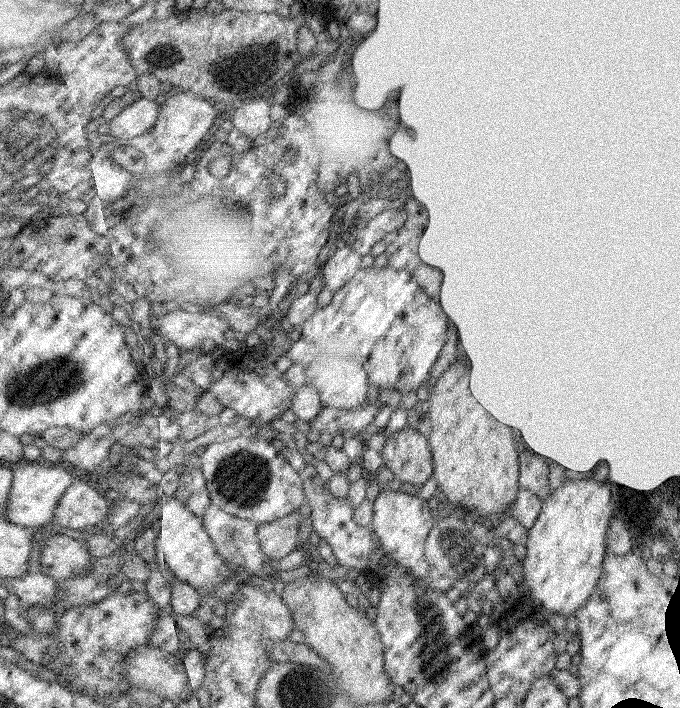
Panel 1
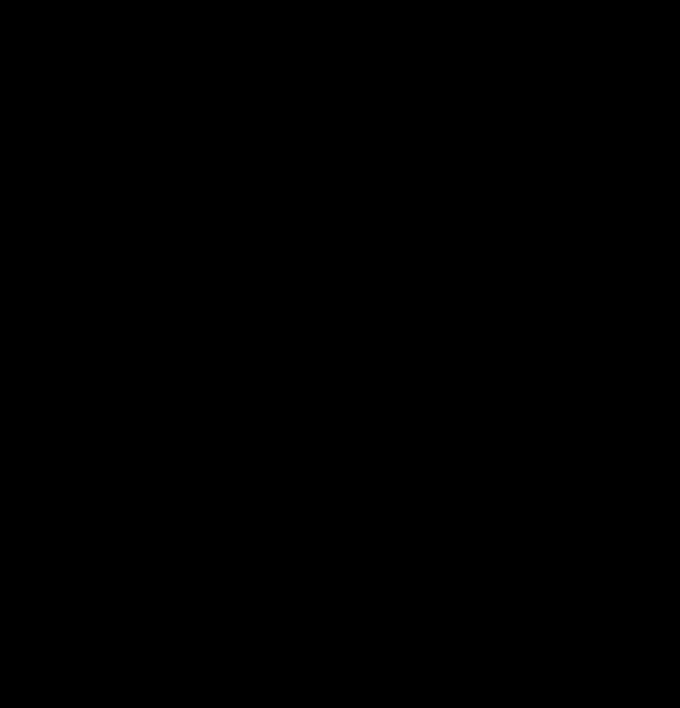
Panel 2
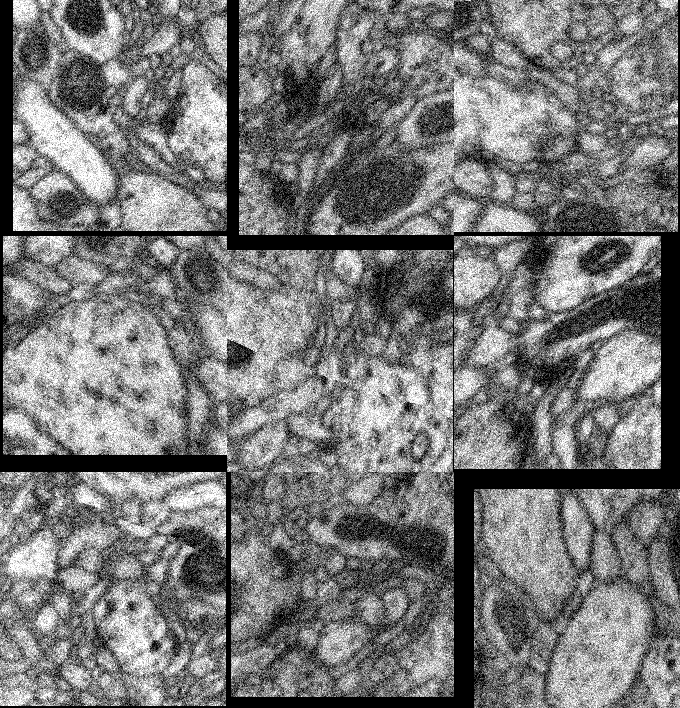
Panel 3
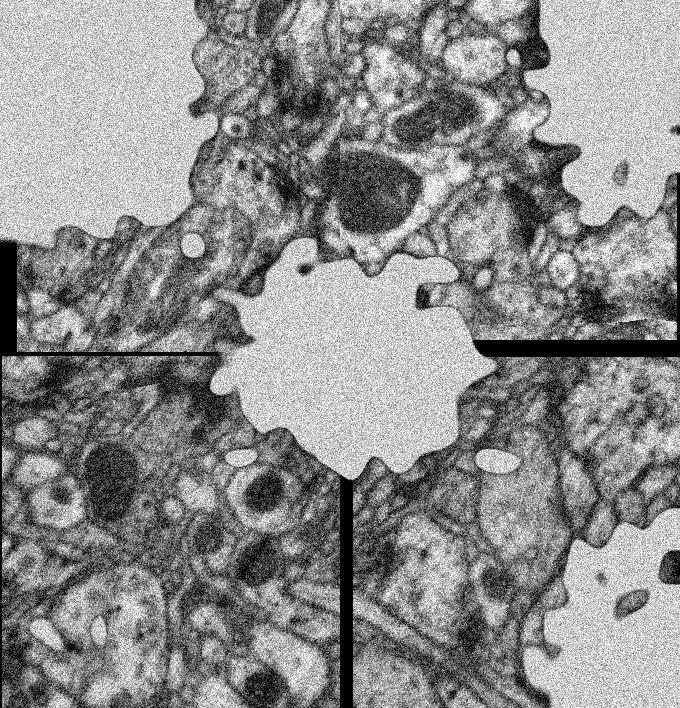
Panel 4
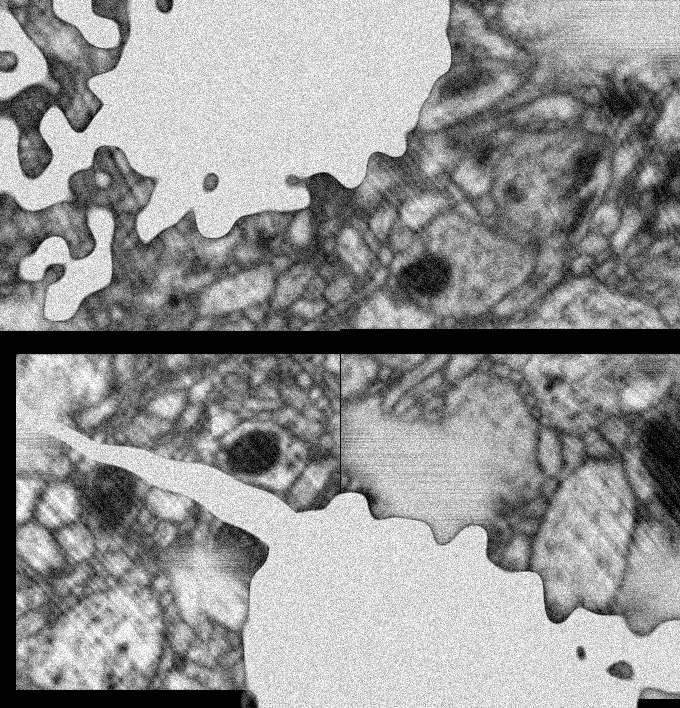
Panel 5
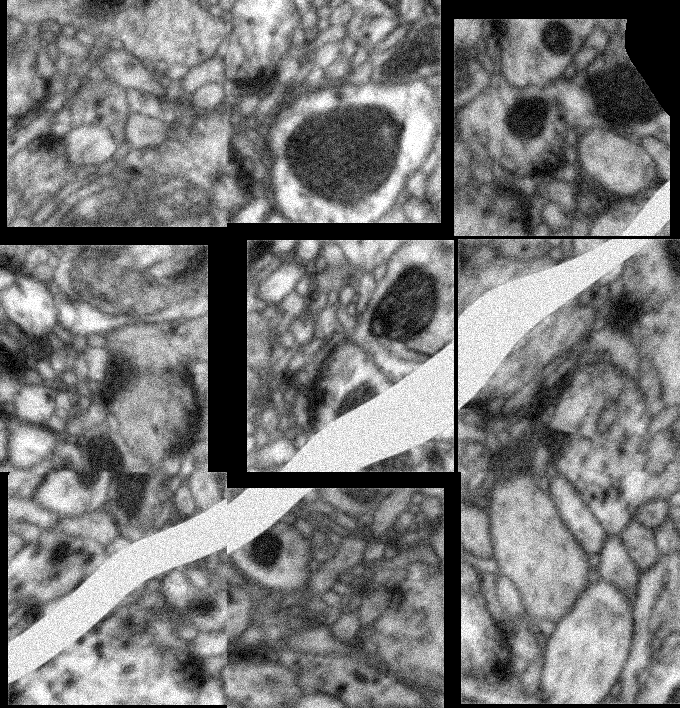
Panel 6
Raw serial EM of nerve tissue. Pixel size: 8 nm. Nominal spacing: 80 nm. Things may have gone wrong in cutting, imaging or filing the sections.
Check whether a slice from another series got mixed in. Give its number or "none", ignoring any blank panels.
none

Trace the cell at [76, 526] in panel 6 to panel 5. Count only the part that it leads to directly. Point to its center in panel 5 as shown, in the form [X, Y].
[112, 564]

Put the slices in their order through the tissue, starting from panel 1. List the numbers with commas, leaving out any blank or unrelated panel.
1, 5, 3, 4, 6

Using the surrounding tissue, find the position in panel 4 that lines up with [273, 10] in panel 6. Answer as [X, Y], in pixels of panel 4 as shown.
[312, 49]

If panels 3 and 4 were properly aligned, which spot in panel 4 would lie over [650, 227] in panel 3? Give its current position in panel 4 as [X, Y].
[175, 463]

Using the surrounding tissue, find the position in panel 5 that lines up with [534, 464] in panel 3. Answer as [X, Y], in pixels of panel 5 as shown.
[590, 195]

